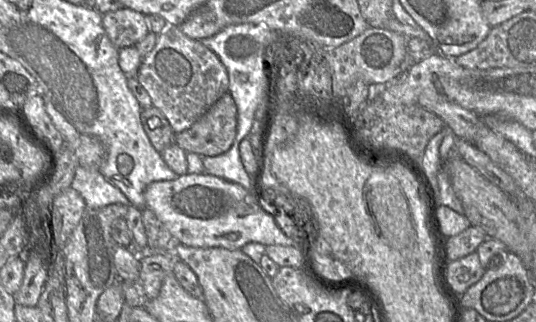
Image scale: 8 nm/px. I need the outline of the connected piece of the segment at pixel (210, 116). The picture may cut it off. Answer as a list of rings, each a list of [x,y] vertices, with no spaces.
[[[227,92],[189,129],[175,134],[175,144],[201,157],[218,156],[232,147],[237,125],[237,106]]]

